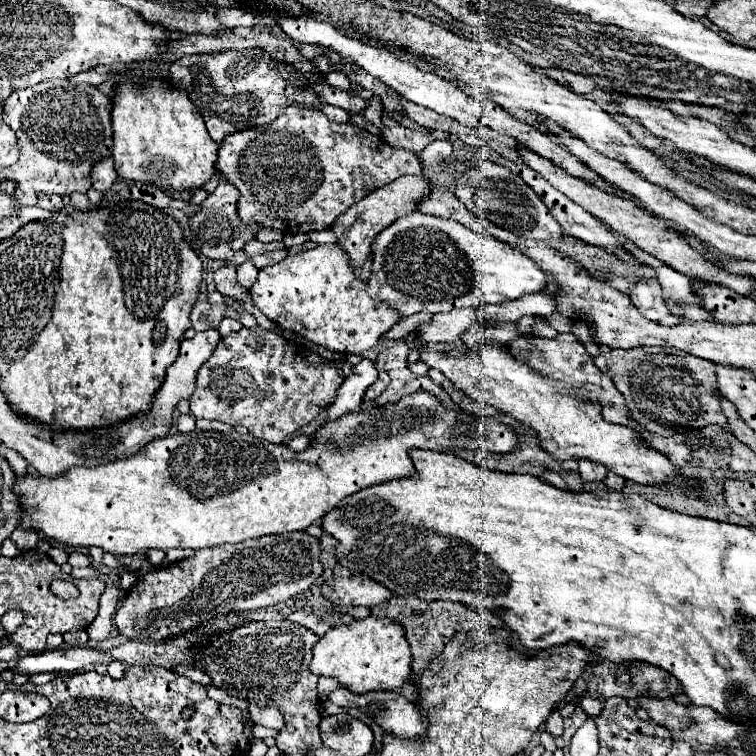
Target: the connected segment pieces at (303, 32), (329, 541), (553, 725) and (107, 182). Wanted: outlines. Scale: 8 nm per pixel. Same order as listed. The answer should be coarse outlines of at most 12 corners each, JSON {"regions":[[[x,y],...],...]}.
{"regions":[[[313,17],[277,19],[299,43],[325,45],[467,127],[501,133],[509,115],[489,95],[465,93]],[[321,535],[325,549],[325,567],[333,567],[337,561],[337,539]],[[553,711],[547,719],[546,729],[553,737],[564,730],[564,718]],[[113,159],[97,161],[91,167],[93,187],[109,191],[117,181]]]}

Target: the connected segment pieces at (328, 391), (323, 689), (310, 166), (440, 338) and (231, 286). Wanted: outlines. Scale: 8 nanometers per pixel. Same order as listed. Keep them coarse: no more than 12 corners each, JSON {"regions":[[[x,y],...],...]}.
{"regions":[[[263,327],[219,339],[197,373],[197,419],[283,443],[343,379]],[[319,677],[319,697],[325,699],[339,681],[333,677]],[[289,105],[217,165],[243,221],[329,229],[415,153]],[[477,307],[437,313],[419,325],[427,343],[455,345],[477,323]],[[225,263],[213,271],[215,289],[225,297],[251,301],[237,285],[237,265]]]}

